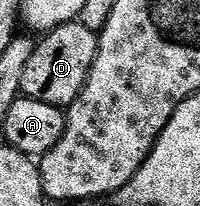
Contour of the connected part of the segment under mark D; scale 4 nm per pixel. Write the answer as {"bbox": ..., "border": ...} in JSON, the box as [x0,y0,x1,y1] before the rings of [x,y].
{"bbox":[22,22,98,110],"border":[[[80,22],[61,24],[36,41],[31,62],[23,70],[22,93],[39,102],[65,110],[75,102],[89,77],[91,66],[97,57],[98,33],[87,30]]]}

